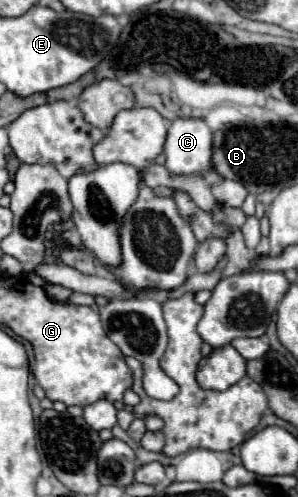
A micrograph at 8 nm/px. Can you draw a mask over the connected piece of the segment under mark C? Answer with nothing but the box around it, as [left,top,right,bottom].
[163,118,213,174]

